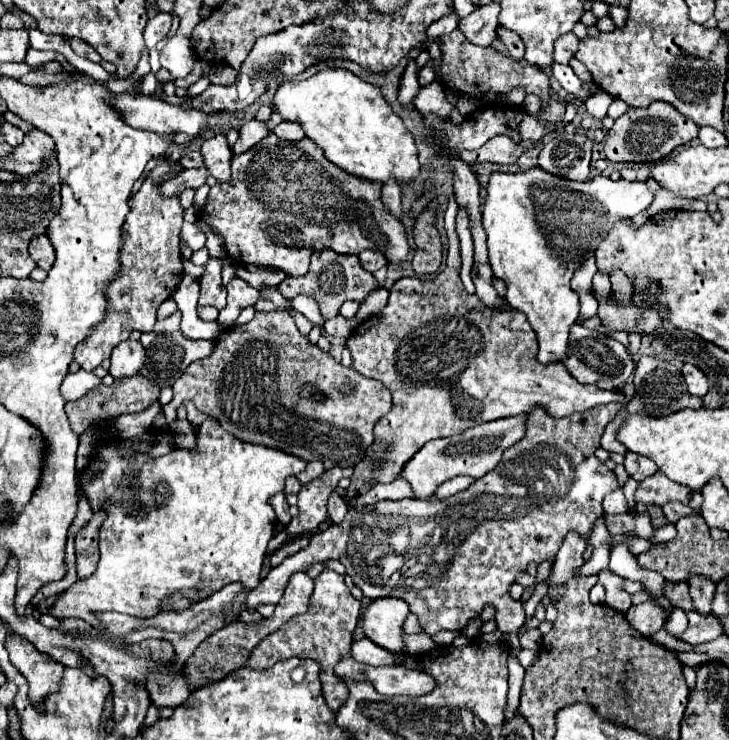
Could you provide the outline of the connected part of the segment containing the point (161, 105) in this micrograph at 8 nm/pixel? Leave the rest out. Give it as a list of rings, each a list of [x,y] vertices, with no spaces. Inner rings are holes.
[[[114,94],[108,98],[108,102],[116,104],[116,108],[120,110],[120,114],[126,114],[126,122],[132,126],[132,128],[140,128],[140,130],[150,130],[150,132],[156,132],[156,134],[170,134],[174,132],[176,138],[174,142],[178,144],[184,144],[184,142],[190,142],[194,140],[202,126],[208,122],[208,114],[198,110],[198,108],[184,108],[184,106],[172,106],[164,100],[158,100],[158,98],[150,98],[150,96],[132,96],[132,94]]]

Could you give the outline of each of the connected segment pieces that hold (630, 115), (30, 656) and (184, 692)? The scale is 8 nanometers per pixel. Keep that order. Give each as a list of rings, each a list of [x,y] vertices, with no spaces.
[[[630,108],[608,130],[604,140],[604,156],[614,162],[656,162],[694,138],[698,138],[698,126],[684,116],[650,116],[642,114],[642,108]]]
[[[14,634],[8,638],[8,652],[12,664],[28,678],[32,698],[44,698],[44,694],[56,686],[56,678],[60,678],[60,670],[64,668],[56,660],[40,658],[40,652],[36,652],[30,642],[24,642],[24,638],[16,638]]]
[[[184,672],[176,676],[162,676],[162,674],[148,676],[146,686],[148,686],[152,702],[160,708],[164,706],[176,708],[192,694],[192,688],[188,686],[188,678]]]

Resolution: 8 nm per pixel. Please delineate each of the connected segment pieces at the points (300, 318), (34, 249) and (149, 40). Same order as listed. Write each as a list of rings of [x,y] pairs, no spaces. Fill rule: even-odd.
[[[293,308],[287,309],[287,312],[294,318],[300,333],[307,336],[313,328],[313,324],[311,325],[311,322],[303,314],[294,310]]]
[[[46,234],[32,238],[28,250],[30,250],[30,256],[34,258],[38,268],[42,268],[46,272],[52,268],[52,264],[54,264],[54,250],[52,250],[52,244],[50,244]]]
[[[158,12],[154,18],[150,18],[144,28],[146,48],[154,48],[168,34],[170,24],[172,24],[172,14],[168,12]]]

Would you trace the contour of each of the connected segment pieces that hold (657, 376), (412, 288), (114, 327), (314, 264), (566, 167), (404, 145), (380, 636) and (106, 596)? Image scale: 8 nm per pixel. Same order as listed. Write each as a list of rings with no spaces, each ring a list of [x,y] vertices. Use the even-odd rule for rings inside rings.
[[[640,356],[636,362],[636,370],[634,370],[634,386],[636,386],[636,396],[634,400],[606,426],[604,436],[602,436],[602,448],[608,452],[620,452],[626,454],[626,446],[618,442],[618,430],[622,426],[622,422],[632,416],[632,414],[648,414],[648,416],[668,416],[674,414],[678,410],[684,408],[702,408],[702,398],[696,398],[692,394],[688,394],[686,390],[686,382],[682,378],[682,372],[678,370],[678,366],[674,366],[672,362],[666,360],[658,360],[654,356]]]
[[[448,256],[446,268],[434,280],[400,278],[390,288],[388,306],[360,324],[346,344],[352,352],[352,368],[362,376],[384,382],[384,386],[392,392],[392,410],[376,422],[374,444],[370,446],[372,454],[366,454],[354,468],[346,498],[356,496],[366,482],[396,480],[404,462],[408,462],[428,440],[456,436],[482,422],[518,416],[532,410],[536,404],[550,410],[550,414],[556,414],[556,418],[564,418],[572,412],[622,400],[620,392],[580,384],[568,374],[564,364],[540,364],[536,360],[538,342],[524,314],[518,310],[490,310],[480,302],[480,298],[476,298],[476,294],[468,294],[460,280],[460,258],[456,256]]]
[[[162,160],[150,174],[148,178],[144,180],[144,184],[140,186],[140,190],[136,194],[130,196],[130,212],[126,216],[126,222],[122,226],[122,248],[120,248],[120,272],[116,274],[116,278],[112,282],[108,282],[106,286],[106,302],[108,302],[108,310],[106,310],[106,316],[104,320],[94,326],[88,334],[86,340],[82,340],[76,348],[74,348],[74,362],[80,364],[82,370],[94,370],[96,366],[102,364],[102,360],[110,358],[112,354],[112,348],[118,346],[120,342],[124,342],[128,338],[128,334],[132,330],[140,330],[140,332],[150,332],[156,324],[156,310],[158,306],[168,300],[176,286],[180,284],[182,280],[182,254],[180,254],[180,228],[184,224],[184,208],[180,206],[180,200],[178,196],[162,196],[160,192],[160,186],[166,182],[166,180],[172,180],[176,178],[180,172],[182,172],[182,164],[174,162],[174,160]]]
[[[320,250],[314,252],[310,258],[310,270],[304,276],[288,276],[284,282],[280,282],[280,286],[276,286],[276,290],[286,298],[292,300],[298,294],[308,294],[312,296],[318,306],[320,306],[320,314],[324,318],[332,318],[338,314],[342,302],[346,300],[354,300],[354,302],[362,302],[366,298],[366,294],[370,290],[378,288],[378,280],[366,272],[360,262],[358,256],[352,254],[338,254],[334,250]]]
[[[558,132],[538,154],[538,166],[550,174],[570,178],[570,180],[588,180],[590,156],[594,142],[582,134]]]
[[[324,68],[324,70],[316,72],[314,76],[300,80],[300,82],[284,80],[274,94],[272,110],[278,112],[282,116],[282,120],[300,122],[306,136],[324,150],[324,156],[352,176],[382,182],[382,184],[386,184],[390,180],[390,176],[394,176],[398,186],[402,186],[402,188],[412,184],[414,178],[420,176],[420,162],[418,162],[418,150],[416,150],[414,136],[404,126],[402,118],[398,114],[394,114],[394,110],[384,100],[380,90],[376,86],[364,82],[350,70]]]
[[[376,598],[366,606],[358,624],[378,646],[392,652],[406,652],[402,642],[402,624],[408,612],[408,604],[400,598]]]
[[[206,418],[200,424],[200,428],[196,432],[196,448],[194,450],[176,448],[174,452],[170,452],[166,456],[158,456],[158,458],[152,458],[148,452],[132,452],[128,456],[122,456],[120,448],[124,444],[124,440],[118,440],[116,436],[110,434],[106,420],[92,422],[90,428],[96,428],[98,432],[104,432],[104,438],[100,434],[100,438],[96,440],[96,454],[88,460],[88,466],[78,474],[78,488],[88,498],[90,508],[92,508],[94,514],[96,512],[104,512],[106,514],[106,518],[104,518],[104,522],[100,526],[100,562],[98,562],[94,574],[90,574],[88,578],[76,580],[68,590],[58,594],[56,604],[52,608],[48,608],[50,616],[56,616],[56,618],[82,618],[88,624],[98,628],[100,622],[94,616],[96,612],[110,610],[110,612],[122,612],[122,614],[130,614],[130,616],[150,618],[150,616],[156,616],[156,612],[160,610],[160,600],[164,596],[172,594],[172,592],[176,592],[176,590],[182,592],[184,596],[188,596],[190,600],[196,600],[196,598],[202,600],[202,598],[208,598],[210,594],[214,594],[216,590],[224,588],[230,582],[242,582],[246,590],[252,590],[252,586],[258,586],[264,552],[266,552],[266,546],[268,546],[268,542],[270,542],[270,538],[274,534],[274,522],[276,522],[276,512],[274,512],[274,508],[270,504],[270,498],[276,492],[284,490],[284,480],[288,476],[296,476],[298,472],[306,470],[306,466],[308,466],[306,460],[302,460],[302,458],[294,456],[294,454],[288,454],[284,450],[278,450],[278,448],[268,448],[268,446],[258,446],[258,444],[252,444],[252,442],[244,442],[244,440],[232,436],[230,432],[226,432],[216,418]]]

